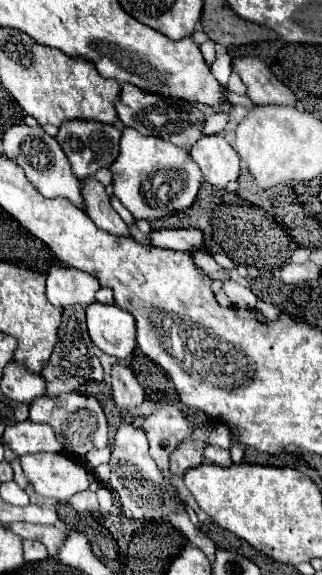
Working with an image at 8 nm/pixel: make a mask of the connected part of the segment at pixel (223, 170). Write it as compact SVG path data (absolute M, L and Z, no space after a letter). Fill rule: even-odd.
M202 136L192 146L190 156L214 188L224 188L240 176L240 156L222 136Z

